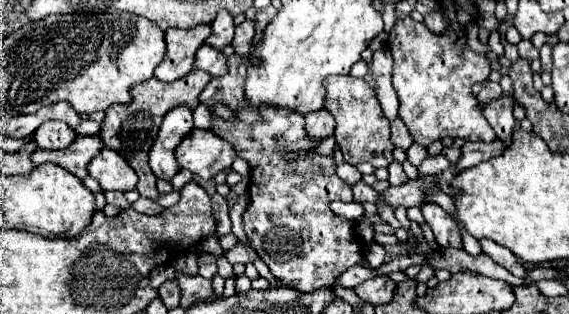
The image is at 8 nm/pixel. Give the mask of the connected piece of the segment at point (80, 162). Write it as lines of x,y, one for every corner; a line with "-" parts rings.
77,136
73,146
59,150
59,152
49,152
49,150
35,150
31,154
31,162
33,166
39,164
59,164
61,168
69,170
71,174
75,174
77,178
85,178
87,176
87,164
93,156
97,156
97,152
103,148
103,142
99,136

